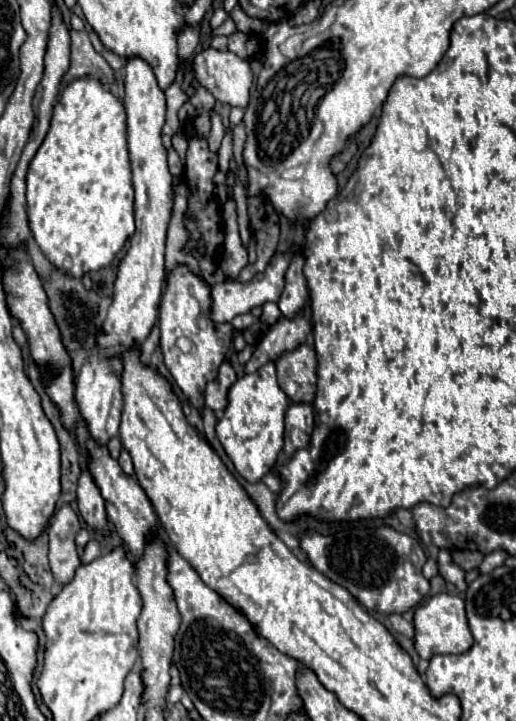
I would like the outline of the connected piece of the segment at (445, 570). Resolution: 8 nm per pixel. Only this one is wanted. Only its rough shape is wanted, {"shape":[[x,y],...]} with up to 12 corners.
{"shape":[[447,550],[439,552],[439,574],[465,594],[465,570]]}

